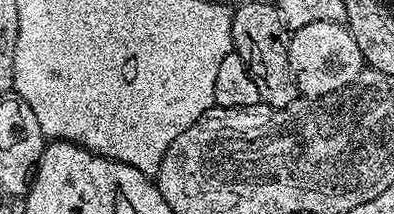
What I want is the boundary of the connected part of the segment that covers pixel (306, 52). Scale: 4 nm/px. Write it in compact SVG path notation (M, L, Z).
M339 21L310 23L310 27L295 30L288 39L288 54L290 71L294 71L294 79L305 98L325 97L347 89L366 67L354 35L350 35L347 24Z

